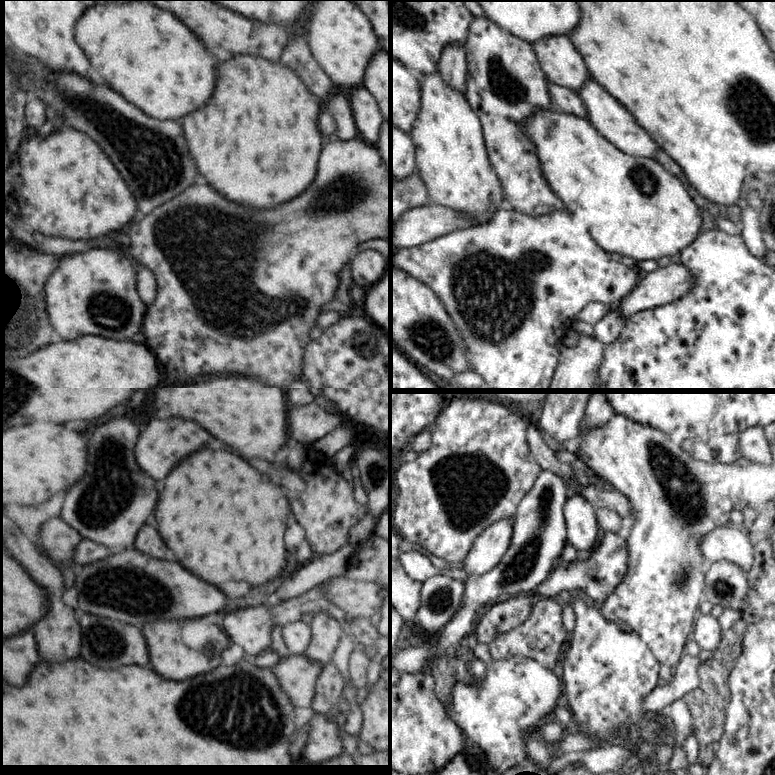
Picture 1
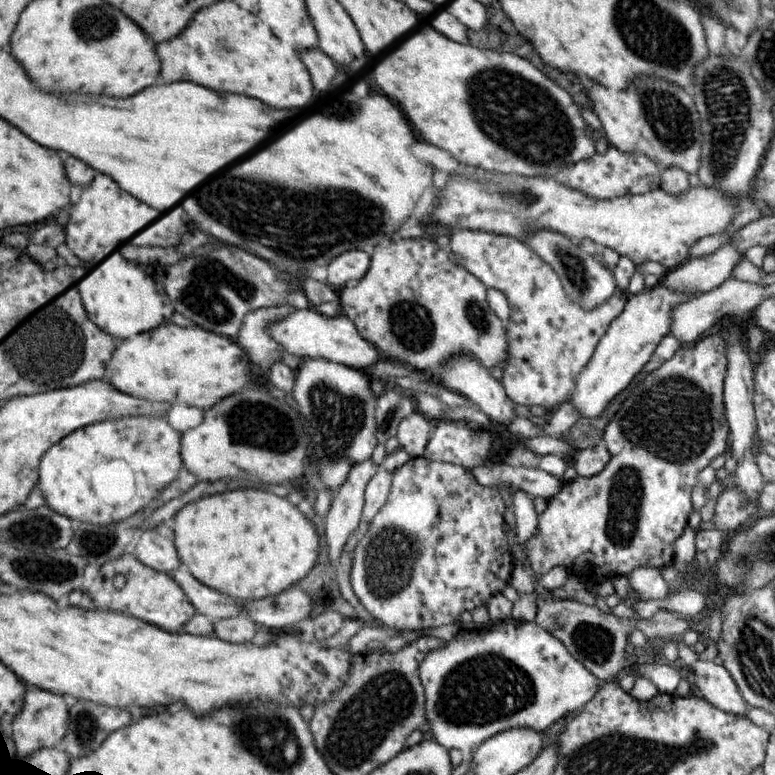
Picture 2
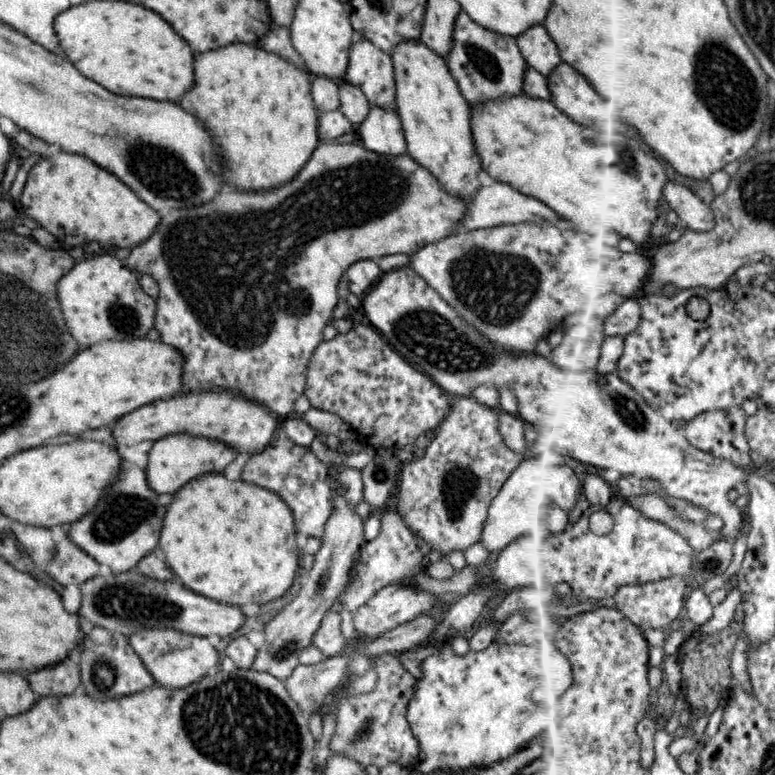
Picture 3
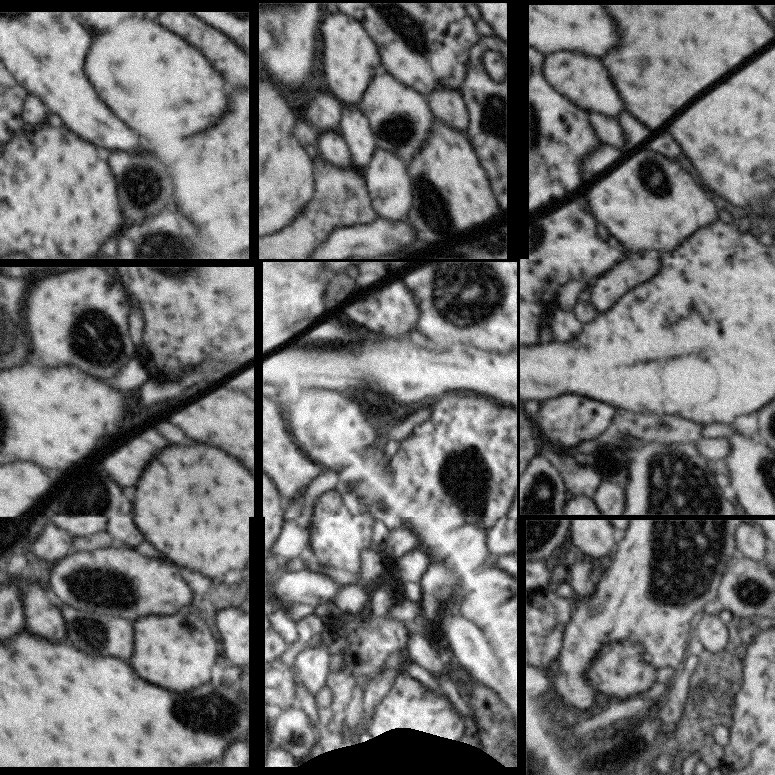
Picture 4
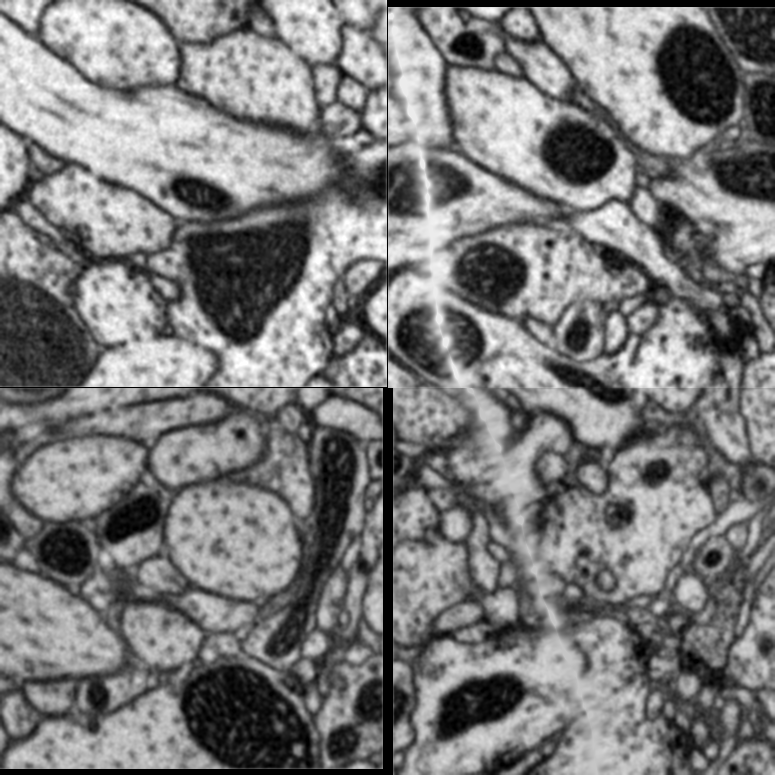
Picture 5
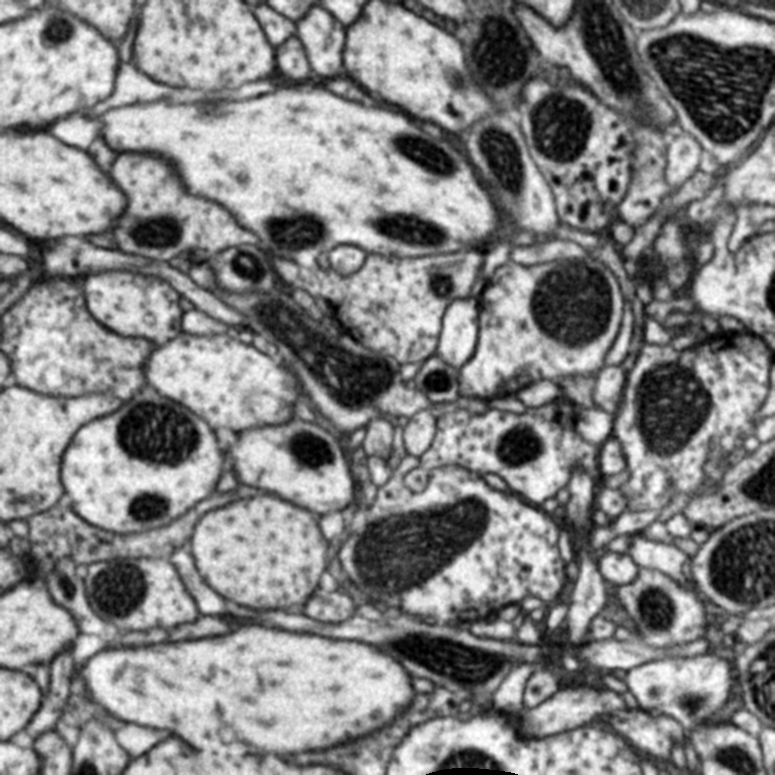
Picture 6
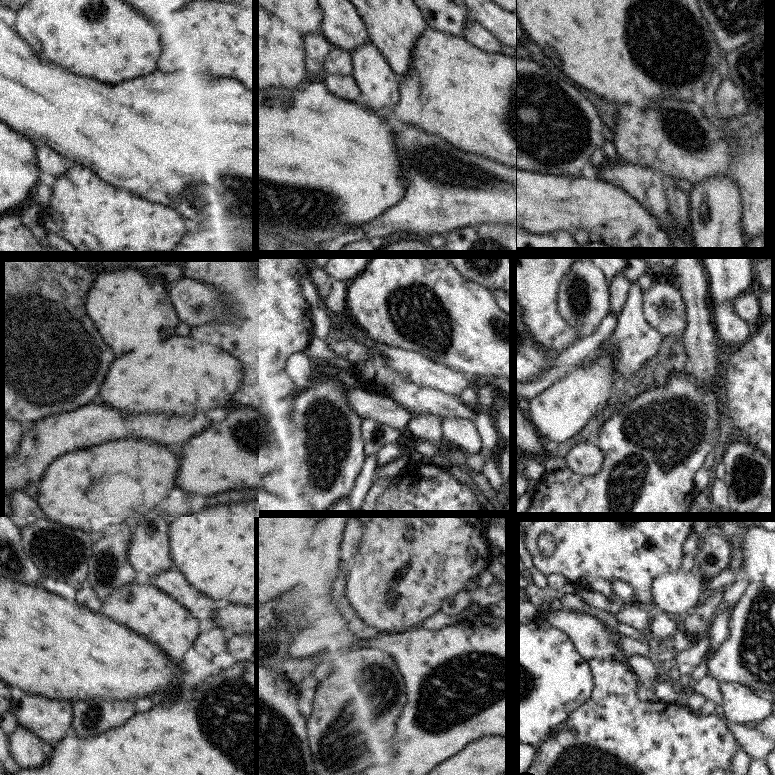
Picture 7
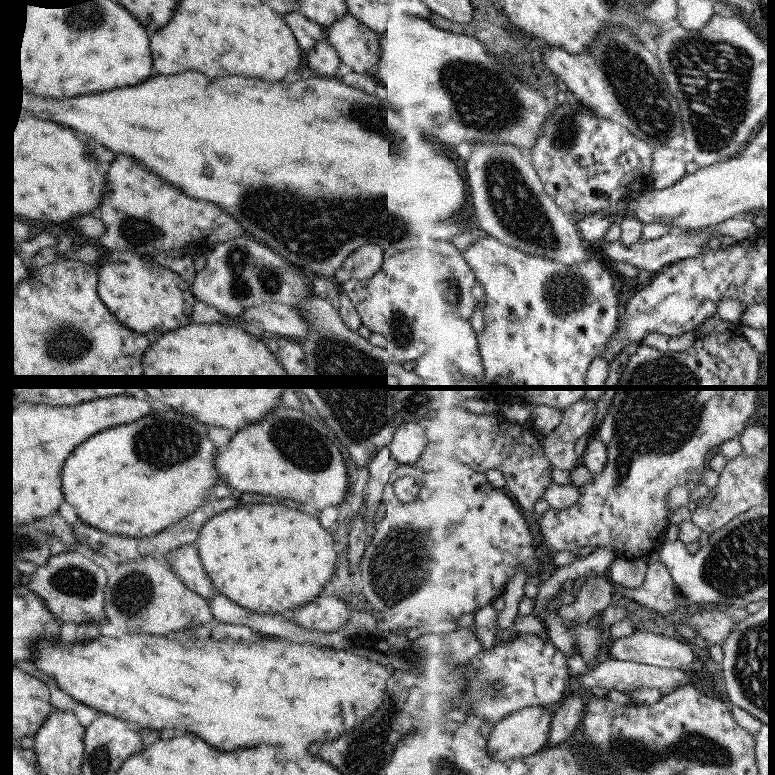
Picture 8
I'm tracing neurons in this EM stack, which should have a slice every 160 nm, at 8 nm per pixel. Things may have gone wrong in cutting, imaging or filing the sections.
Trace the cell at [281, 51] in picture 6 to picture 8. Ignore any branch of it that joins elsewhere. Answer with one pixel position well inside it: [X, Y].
[322, 58]

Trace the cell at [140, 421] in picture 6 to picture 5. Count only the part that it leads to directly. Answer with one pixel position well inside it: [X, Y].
[73, 480]

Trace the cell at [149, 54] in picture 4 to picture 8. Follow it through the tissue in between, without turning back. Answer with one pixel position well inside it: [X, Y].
[72, 41]

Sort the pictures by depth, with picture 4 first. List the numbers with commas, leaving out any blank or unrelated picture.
4, 1, 3, 5, 7, 2, 8, 6

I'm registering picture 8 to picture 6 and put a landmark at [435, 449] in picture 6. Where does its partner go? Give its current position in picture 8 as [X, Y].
[431, 456]

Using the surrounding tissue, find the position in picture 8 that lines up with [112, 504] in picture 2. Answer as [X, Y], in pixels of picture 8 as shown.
[128, 514]

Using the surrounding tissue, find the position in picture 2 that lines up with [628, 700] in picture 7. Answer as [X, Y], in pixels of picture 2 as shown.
[626, 700]

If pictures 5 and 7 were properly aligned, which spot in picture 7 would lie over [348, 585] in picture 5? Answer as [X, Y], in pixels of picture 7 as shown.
[338, 580]

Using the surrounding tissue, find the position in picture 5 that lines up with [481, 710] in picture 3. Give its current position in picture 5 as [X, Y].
[487, 710]

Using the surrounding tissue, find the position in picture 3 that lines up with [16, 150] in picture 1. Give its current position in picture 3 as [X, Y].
[11, 156]

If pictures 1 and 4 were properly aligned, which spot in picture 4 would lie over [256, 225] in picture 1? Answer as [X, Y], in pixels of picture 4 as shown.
[244, 242]

